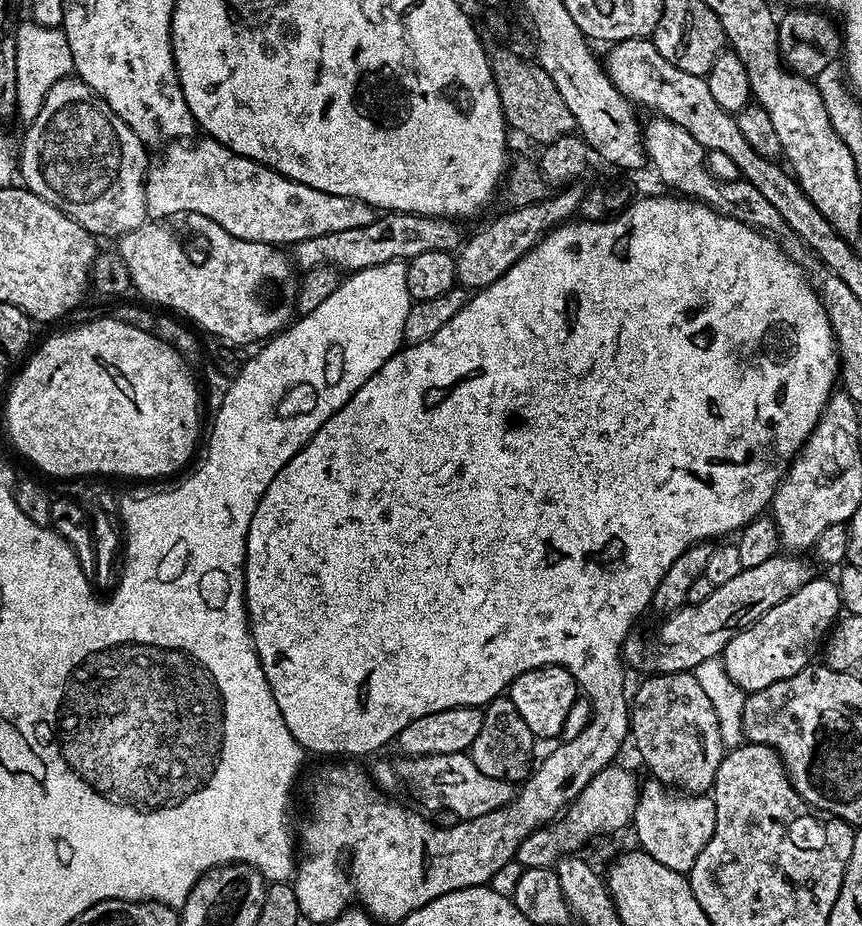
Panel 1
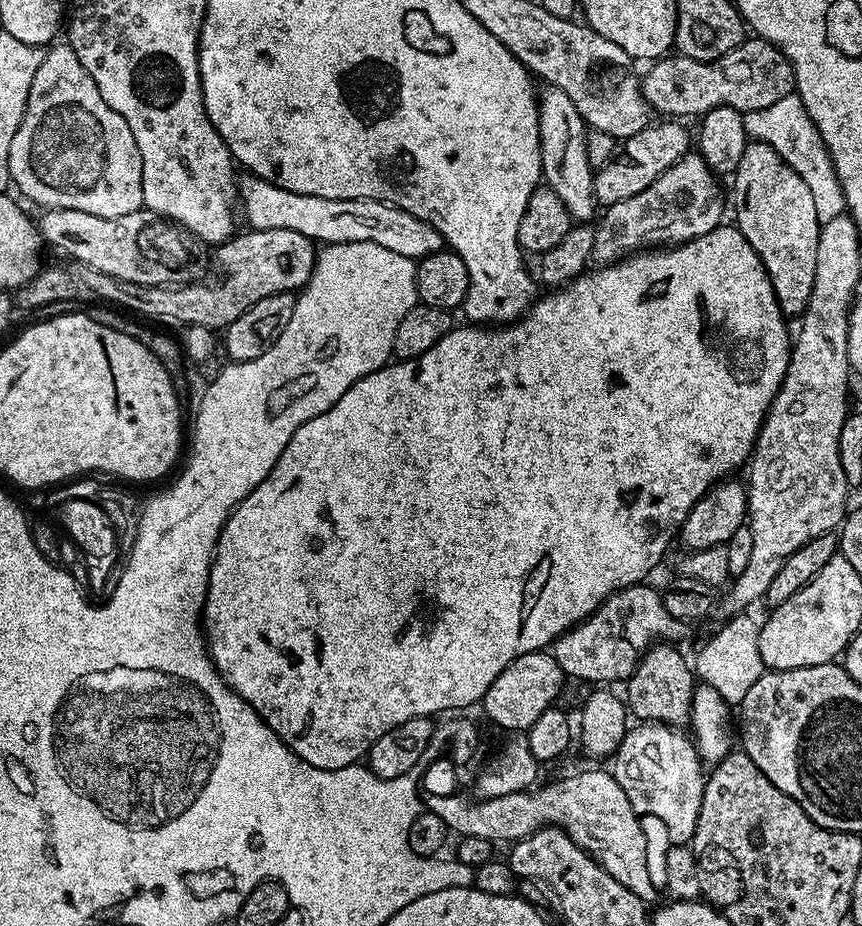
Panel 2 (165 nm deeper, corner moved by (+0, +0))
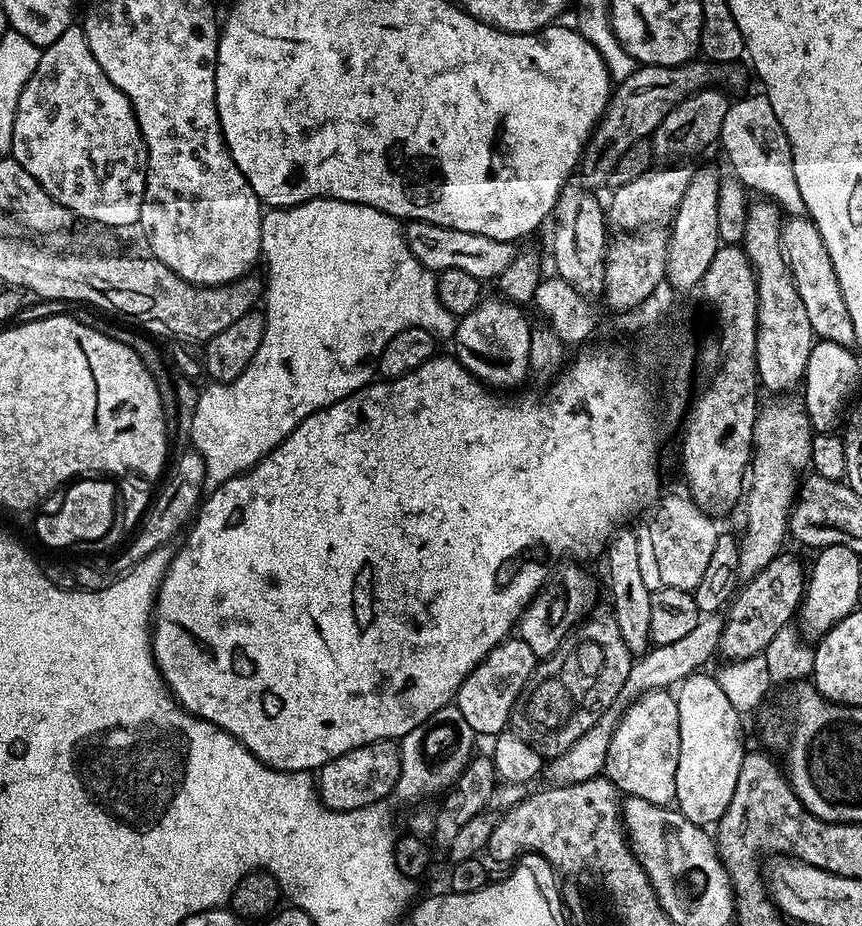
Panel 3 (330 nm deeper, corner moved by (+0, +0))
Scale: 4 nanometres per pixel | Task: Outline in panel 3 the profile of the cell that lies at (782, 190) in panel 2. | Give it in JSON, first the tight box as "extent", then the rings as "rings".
{"extent":[742,198,814,394],"rings":[[[760,198],[757,200],[757,204],[752,202],[747,205],[748,217],[746,218],[745,236],[742,243],[744,253],[746,253],[748,256],[748,262],[752,265],[753,270],[756,271],[756,285],[758,286],[758,314],[756,315],[756,374],[759,383],[763,385],[763,387],[765,384],[765,386],[772,391],[772,394],[784,394],[789,390],[792,390],[788,388],[794,387],[795,384],[797,387],[797,385],[803,381],[804,371],[806,370],[806,362],[810,358],[810,350],[812,349],[812,345],[814,343],[814,337],[812,334],[812,327],[810,326],[810,318],[806,314],[806,306],[802,306],[802,298],[798,298],[798,286],[794,286],[794,278],[790,274],[788,263],[784,257],[784,251],[780,245],[780,233],[782,231],[782,209],[778,203],[775,203],[770,199]]]}

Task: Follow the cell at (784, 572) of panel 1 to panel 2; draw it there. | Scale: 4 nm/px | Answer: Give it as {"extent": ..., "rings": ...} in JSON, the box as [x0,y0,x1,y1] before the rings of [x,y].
{"extent":[550,582,689,686],"rings":[[[641,582],[632,584],[628,588],[620,588],[612,596],[607,596],[580,624],[574,625],[568,632],[564,632],[553,640],[550,645],[552,656],[558,662],[558,666],[564,671],[565,677],[576,680],[589,680],[592,686],[616,686],[619,682],[627,682],[634,674],[634,670],[640,664],[644,653],[657,642],[680,642],[687,634],[689,625],[685,621],[674,618],[670,610],[666,610],[663,595],[651,588],[651,583]]]}

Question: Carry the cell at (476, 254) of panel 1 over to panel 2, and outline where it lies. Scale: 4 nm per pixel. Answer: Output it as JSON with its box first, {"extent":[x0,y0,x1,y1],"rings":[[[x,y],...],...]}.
{"extent":[592,119,694,206],"rings":[[[675,119],[664,120],[665,124],[649,123],[638,134],[623,137],[618,151],[611,160],[605,162],[595,173],[592,190],[596,194],[596,203],[607,206],[623,199],[631,198],[650,186],[664,171],[674,166],[693,147],[694,136],[688,133],[687,123]]]}

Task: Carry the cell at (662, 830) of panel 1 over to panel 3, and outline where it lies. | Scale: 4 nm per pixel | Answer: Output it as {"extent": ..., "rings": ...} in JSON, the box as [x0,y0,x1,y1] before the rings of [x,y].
{"extent":[603,690,679,806],"rings":[[[668,690],[647,692],[637,700],[632,701],[623,709],[622,715],[616,721],[616,729],[610,738],[610,748],[606,750],[606,760],[603,771],[607,779],[616,785],[624,796],[646,798],[646,802],[654,802],[665,806],[675,801],[675,774],[678,769],[679,754],[679,724],[678,706],[675,695]]]}

